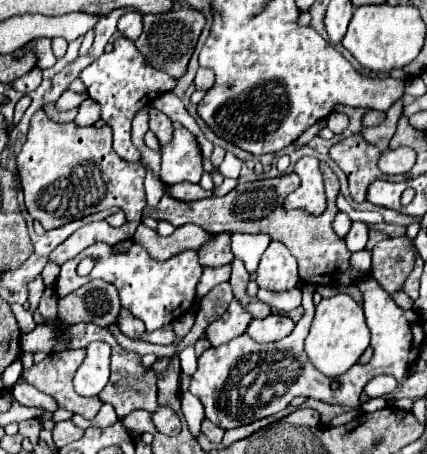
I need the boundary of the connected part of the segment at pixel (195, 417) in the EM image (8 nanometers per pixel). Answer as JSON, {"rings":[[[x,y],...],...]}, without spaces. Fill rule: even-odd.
{"rings":[[[183,392],[181,394],[181,406],[183,406],[183,416],[187,420],[187,426],[189,426],[189,432],[193,434],[193,438],[199,438],[201,430],[201,422],[203,422],[203,406],[199,404],[199,400],[191,394],[191,392]]]}

